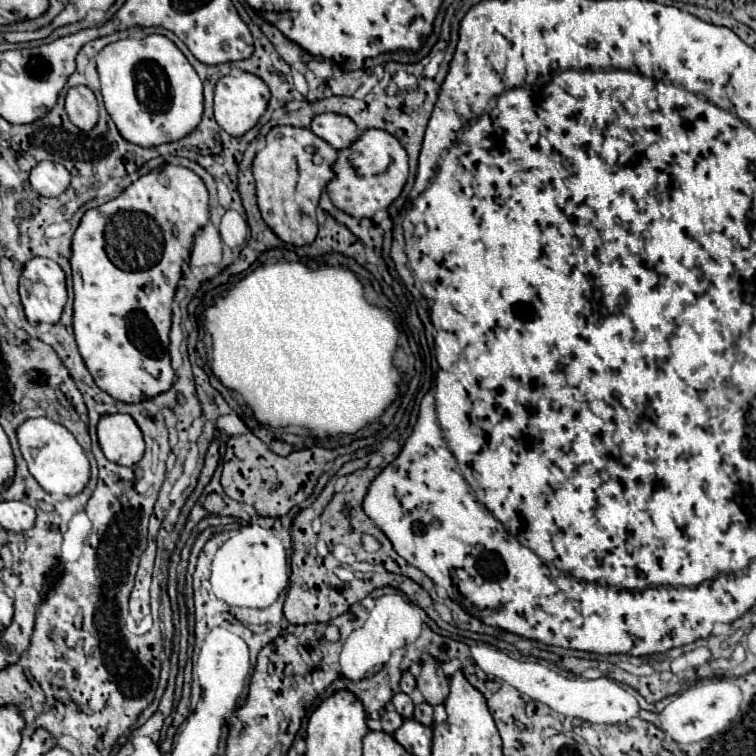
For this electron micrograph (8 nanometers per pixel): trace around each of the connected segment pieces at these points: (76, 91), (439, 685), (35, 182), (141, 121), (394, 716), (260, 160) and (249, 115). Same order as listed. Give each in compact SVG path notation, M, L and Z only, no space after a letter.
M72 86L66 94L66 112L74 126L92 130L98 122L98 100L88 86Z
M426 656L422 662L422 672L416 678L418 680L418 690L424 694L424 700L432 706L442 704L450 692L448 688L448 676L442 672L442 664L432 658Z
M40 162L30 172L32 188L42 196L60 196L70 184L70 172L58 162Z
M150 34L142 40L124 38L104 46L96 56L102 98L120 134L138 146L158 146L190 134L204 112L202 82L178 46L162 36Z
M390 706L390 708L386 708L386 712L382 714L380 722L382 722L382 730L384 730L384 732L388 732L388 734L392 734L392 732L396 732L396 730L400 728L402 716L400 716L400 714Z
M274 126L266 134L266 146L256 154L252 174L256 180L256 196L262 218L280 240L296 246L314 242L318 234L316 206L322 188L334 176L330 166L336 156L338 152L328 142L318 138L310 128Z
M250 72L228 74L228 76L224 76L216 82L216 90L214 90L214 116L216 116L216 122L230 136L242 136L264 114L264 110L268 106L268 100L270 100L270 90L256 74L250 74Z

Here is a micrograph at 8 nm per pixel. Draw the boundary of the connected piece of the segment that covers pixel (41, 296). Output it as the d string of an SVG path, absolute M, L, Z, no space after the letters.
M32 258L20 276L20 298L28 322L56 324L66 304L62 268L50 258Z

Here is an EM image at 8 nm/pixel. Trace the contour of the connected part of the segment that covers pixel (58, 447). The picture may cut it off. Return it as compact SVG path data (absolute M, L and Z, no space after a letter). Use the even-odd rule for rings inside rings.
M28 418L24 420L18 430L18 444L20 452L28 464L30 474L36 478L36 482L50 494L78 494L88 484L90 478L90 462L82 450L82 446L76 442L76 438L58 422L50 418Z

